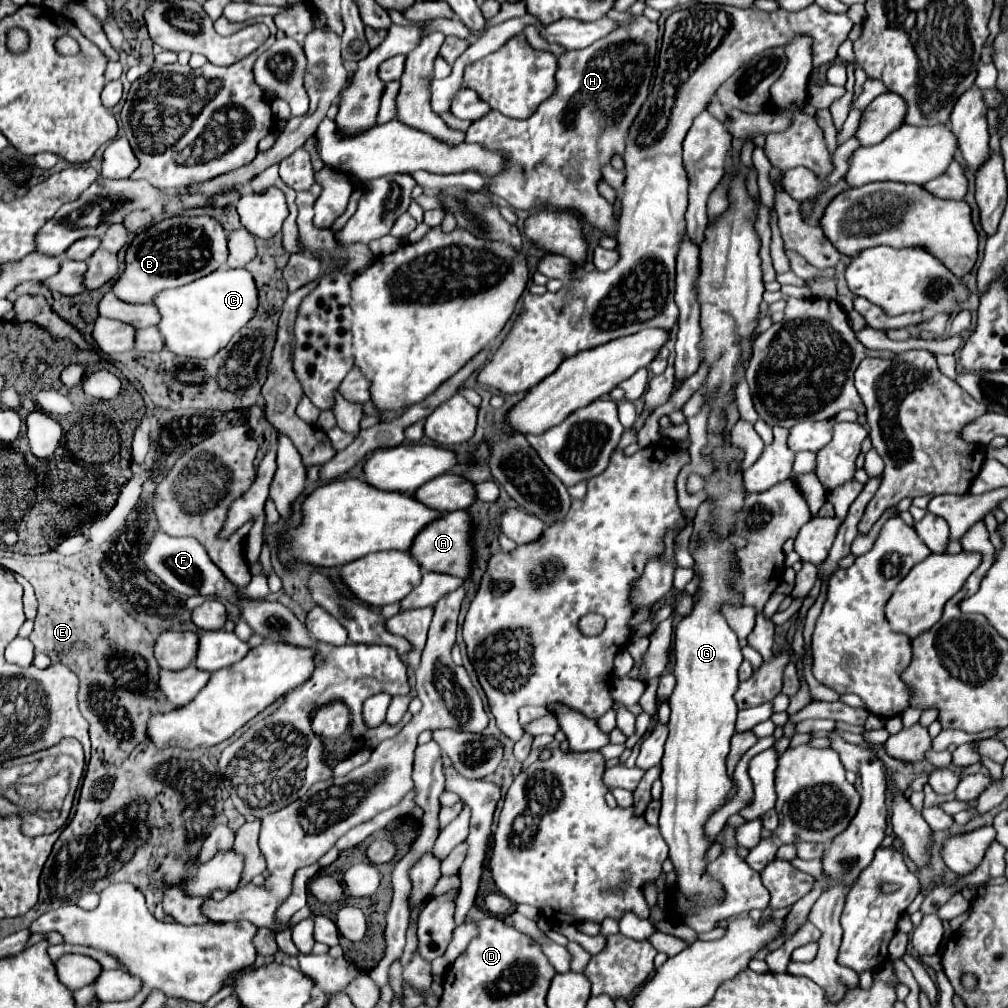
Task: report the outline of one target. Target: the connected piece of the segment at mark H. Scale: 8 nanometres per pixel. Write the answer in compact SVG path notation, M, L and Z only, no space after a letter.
M643 15L635 17L631 23L619 23L615 33L595 41L591 47L581 51L565 51L559 55L555 95L551 95L547 103L541 103L529 119L517 121L499 111L491 111L479 119L479 123L471 123L465 133L467 143L483 143L487 149L503 151L507 157L507 167L491 179L489 193L503 197L511 207L525 211L541 207L575 209L587 223L611 231L615 227L615 211L613 205L607 203L597 191L597 181L601 179L599 167L609 163L613 153L623 155L625 151L625 135L649 93L657 53L657 31L657 23Z

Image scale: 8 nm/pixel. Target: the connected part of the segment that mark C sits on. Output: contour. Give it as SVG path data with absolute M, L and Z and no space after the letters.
M219 269L189 285L159 293L153 303L157 303L159 313L163 315L159 331L165 337L165 345L183 357L209 359L219 353L249 319L255 317L259 305L257 299L259 293L255 279L247 269Z

